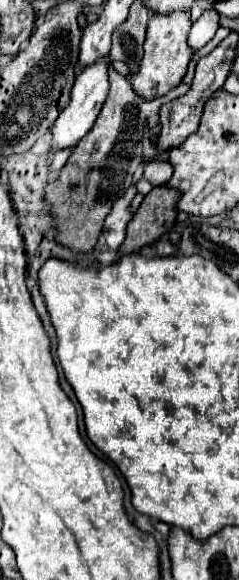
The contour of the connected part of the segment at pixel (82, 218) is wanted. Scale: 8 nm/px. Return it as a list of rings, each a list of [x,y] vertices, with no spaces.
[[[110,71],[110,93],[94,123],[94,127],[74,147],[68,163],[62,167],[60,177],[48,185],[46,199],[56,207],[60,215],[60,227],[56,239],[76,253],[88,253],[96,247],[102,223],[112,209],[118,195],[130,187],[132,177],[142,163],[142,129],[146,119],[158,123],[158,109],[166,103],[166,97],[152,101],[140,99],[126,77]]]

